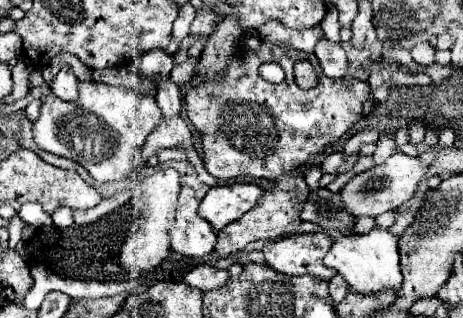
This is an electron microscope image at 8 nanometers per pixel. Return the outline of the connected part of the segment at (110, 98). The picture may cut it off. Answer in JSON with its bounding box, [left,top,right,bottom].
[32,72,160,182]

